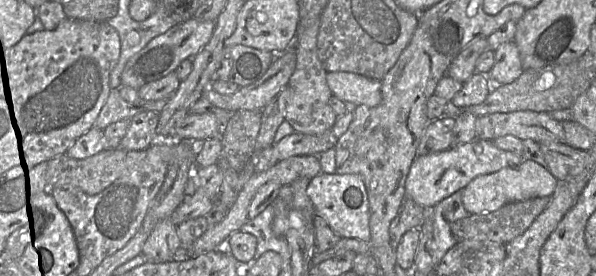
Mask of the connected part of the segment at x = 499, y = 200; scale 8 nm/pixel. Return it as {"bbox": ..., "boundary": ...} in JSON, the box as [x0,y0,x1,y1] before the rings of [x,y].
{"bbox":[462,159,558,214],"boundary":[[[524,159],[516,167],[506,167],[497,172],[480,175],[463,188],[462,202],[469,214],[489,213],[508,203],[525,201],[536,197],[552,196],[558,180],[539,163]]]}

